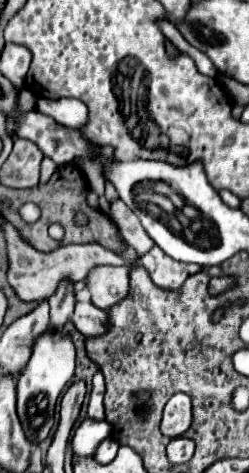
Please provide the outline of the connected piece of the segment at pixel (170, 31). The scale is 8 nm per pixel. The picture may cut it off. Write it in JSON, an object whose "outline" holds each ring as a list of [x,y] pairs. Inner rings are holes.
{"outline":[[[160,20],[160,30],[162,30],[162,34],[166,36],[166,38],[170,38],[172,42],[176,42],[176,46],[178,48],[184,48],[186,46],[186,40],[184,40],[184,36],[176,30],[176,26],[170,22],[170,20]]]}

